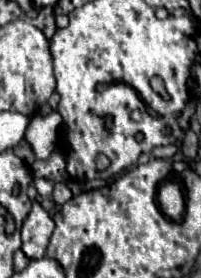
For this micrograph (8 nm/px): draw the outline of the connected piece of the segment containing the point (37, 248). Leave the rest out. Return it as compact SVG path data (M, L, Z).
M33 202L33 210L25 218L21 226L21 250L23 254L33 260L33 258L43 258L49 238L53 234L53 220L51 216L39 206L39 202Z

